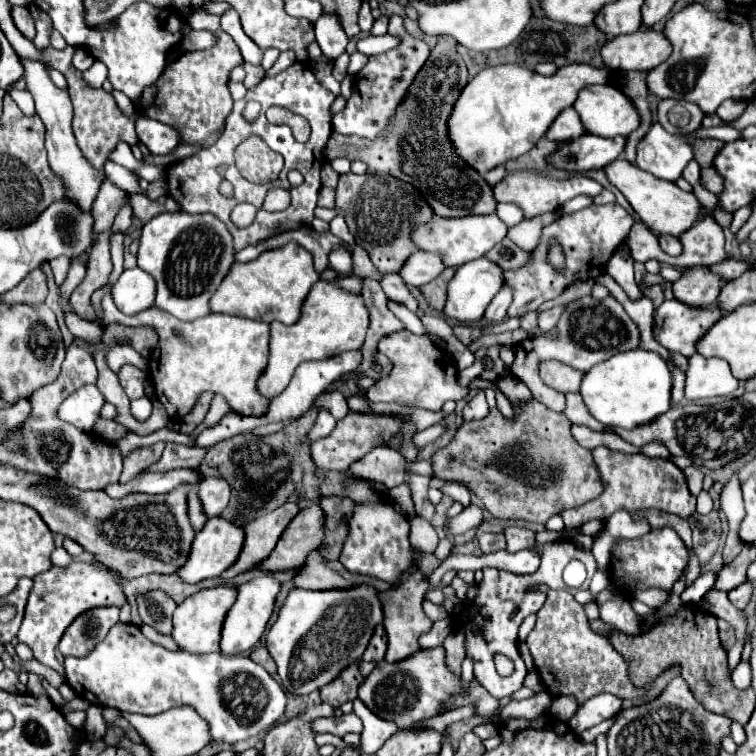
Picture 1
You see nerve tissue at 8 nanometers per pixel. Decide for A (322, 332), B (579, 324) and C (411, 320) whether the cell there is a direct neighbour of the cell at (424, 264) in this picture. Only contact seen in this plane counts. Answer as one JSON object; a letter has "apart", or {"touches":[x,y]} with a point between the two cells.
{"A":"apart","B":"apart","C":"apart"}

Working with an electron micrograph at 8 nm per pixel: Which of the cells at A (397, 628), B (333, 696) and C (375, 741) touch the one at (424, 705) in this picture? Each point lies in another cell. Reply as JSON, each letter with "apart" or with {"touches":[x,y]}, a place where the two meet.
{"A":{"touches":[403,659]},"B":{"touches":[358,687]},"C":{"touches":[377,714]}}

